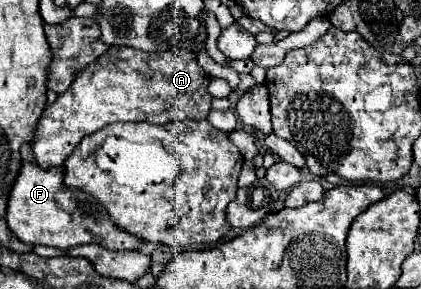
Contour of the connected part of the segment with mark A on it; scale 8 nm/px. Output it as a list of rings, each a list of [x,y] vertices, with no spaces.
[[[111,46],[99,60],[77,72],[71,86],[43,110],[33,138],[35,160],[41,168],[63,166],[83,136],[113,122],[205,120],[213,100],[207,90],[209,80],[191,50],[143,52],[129,46]]]

